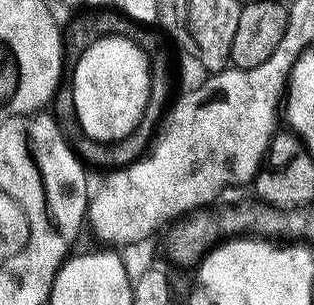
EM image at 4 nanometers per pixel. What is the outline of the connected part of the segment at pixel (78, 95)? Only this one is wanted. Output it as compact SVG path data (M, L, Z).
M104 37L88 45L74 65L73 106L85 136L96 141L123 139L149 107L151 61L145 50L130 37Z

